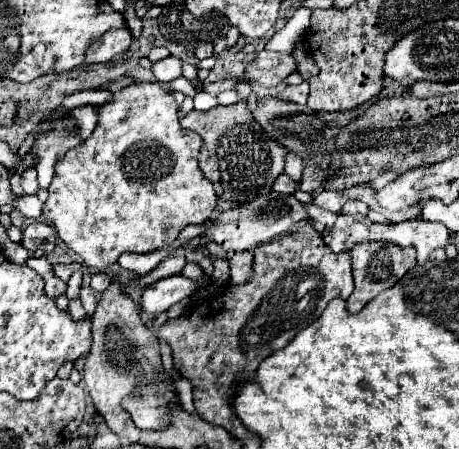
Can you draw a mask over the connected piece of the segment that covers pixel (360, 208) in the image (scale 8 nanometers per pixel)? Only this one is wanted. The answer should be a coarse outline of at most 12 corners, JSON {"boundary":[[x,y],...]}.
{"boundary":[[350,200],[344,204],[346,214],[366,214],[370,212],[364,202]]}

